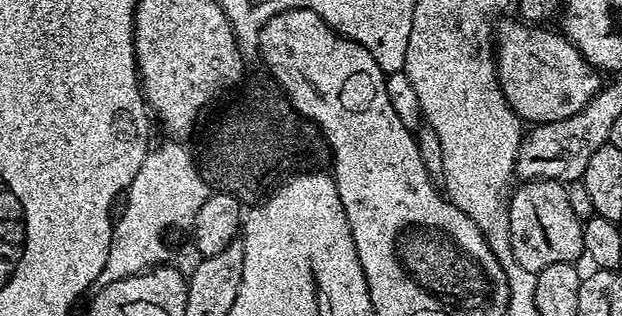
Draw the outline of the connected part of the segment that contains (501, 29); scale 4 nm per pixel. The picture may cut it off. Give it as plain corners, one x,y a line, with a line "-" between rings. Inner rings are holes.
515,19
516,21
504,21
495,26
494,29
494,60
496,62
496,77
500,81
500,90
504,92
504,98
508,101
508,106
520,116
521,122
531,123
532,125
541,125
542,123
554,123
558,119
570,119
570,115
576,115
578,111
582,111
582,107
586,107
588,103
595,99
597,93
602,88
600,82
601,74
593,69
592,64
580,54
578,47
574,47
571,41
564,36
563,32
552,29
544,29
548,27
541,27
539,24
525,24
523,20

